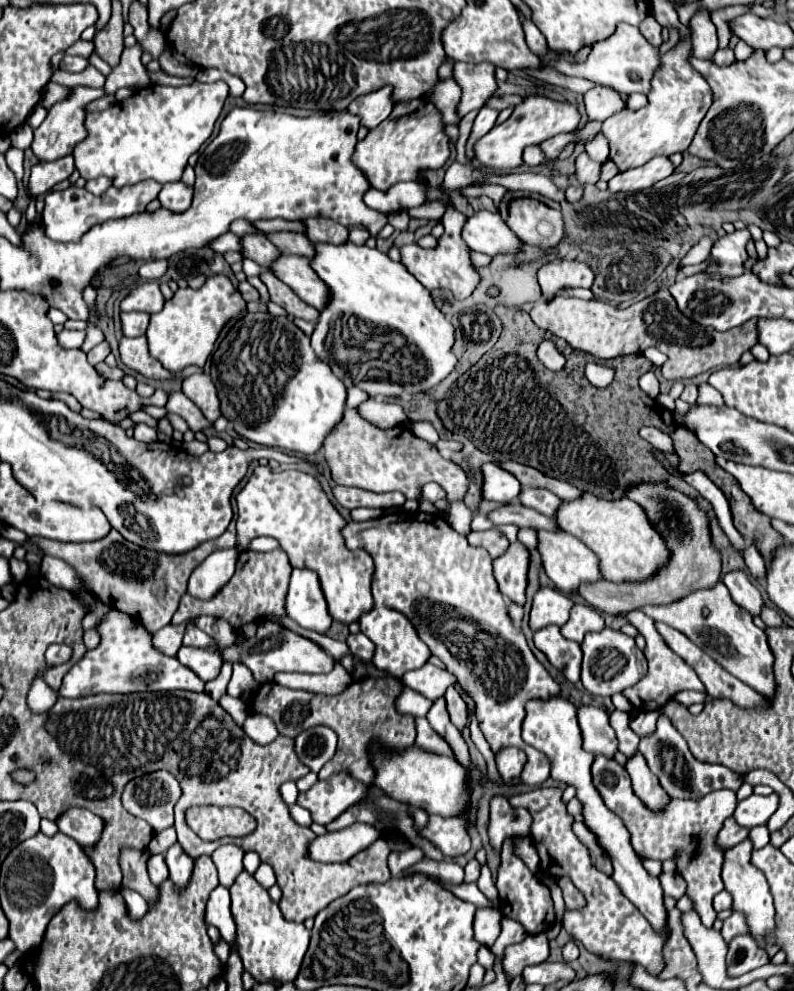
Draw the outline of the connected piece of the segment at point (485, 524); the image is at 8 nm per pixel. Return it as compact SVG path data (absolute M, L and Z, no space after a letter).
M477 514L472 517L470 527L471 527L471 530L474 530L474 531L482 531L482 530L488 530L493 528L494 524L490 519L488 519L486 515Z

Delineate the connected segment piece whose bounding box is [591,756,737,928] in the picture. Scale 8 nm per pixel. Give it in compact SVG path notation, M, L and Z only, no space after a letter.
M595 756L591 774L593 774L593 784L601 794L605 806L611 812L615 812L623 820L625 828L629 830L631 844L639 856L647 856L663 862L671 858L677 850L681 850L677 870L687 882L687 894L695 902L695 910L701 916L701 922L707 928L711 928L717 918L717 912L713 910L711 900L717 892L723 890L723 882L721 882L723 850L715 846L715 834L723 826L723 820L727 816L733 816L735 812L735 806L737 806L735 792L723 788L699 800L675 800L675 804L669 804L667 810L663 810L663 814L651 814L651 810L647 810L643 802L639 802L639 798L633 794L627 770L619 766L615 760Z

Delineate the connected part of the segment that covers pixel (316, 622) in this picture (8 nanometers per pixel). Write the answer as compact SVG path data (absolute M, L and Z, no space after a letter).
M293 568L285 610L301 628L315 630L319 634L325 634L333 622L327 612L319 578L307 568Z

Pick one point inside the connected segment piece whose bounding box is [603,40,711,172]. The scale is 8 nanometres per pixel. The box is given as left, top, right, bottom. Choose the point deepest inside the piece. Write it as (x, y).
(679, 98)

